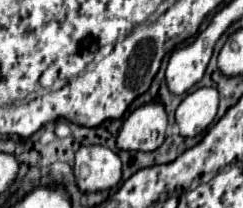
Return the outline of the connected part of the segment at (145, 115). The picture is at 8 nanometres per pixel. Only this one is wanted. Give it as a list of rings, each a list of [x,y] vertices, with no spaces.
[[[159,100],[135,108],[121,124],[117,136],[119,150],[151,152],[159,148],[167,132],[167,112]]]

